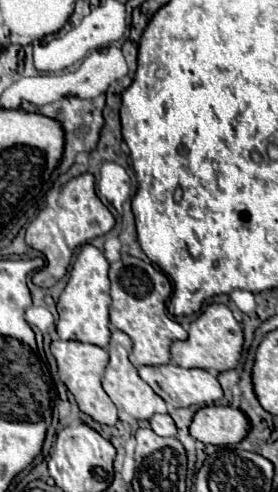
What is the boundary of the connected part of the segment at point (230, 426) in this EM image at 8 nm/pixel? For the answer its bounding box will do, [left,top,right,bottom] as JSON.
[191,405,249,445]

